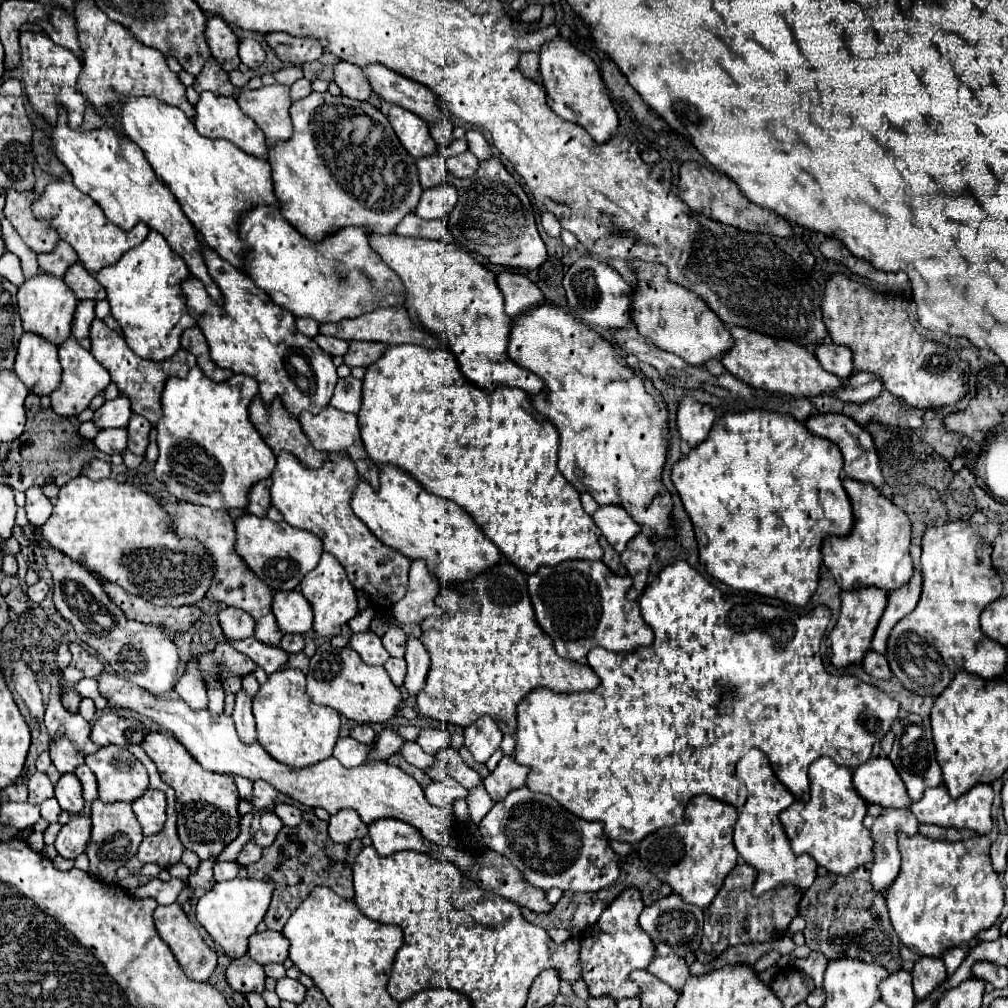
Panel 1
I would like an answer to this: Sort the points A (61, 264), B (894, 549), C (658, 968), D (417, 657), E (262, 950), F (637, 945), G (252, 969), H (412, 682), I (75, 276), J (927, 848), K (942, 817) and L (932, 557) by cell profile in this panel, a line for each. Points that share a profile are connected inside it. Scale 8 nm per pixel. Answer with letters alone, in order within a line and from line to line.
A
B
C
D H
E
F
G
I
J
K
L

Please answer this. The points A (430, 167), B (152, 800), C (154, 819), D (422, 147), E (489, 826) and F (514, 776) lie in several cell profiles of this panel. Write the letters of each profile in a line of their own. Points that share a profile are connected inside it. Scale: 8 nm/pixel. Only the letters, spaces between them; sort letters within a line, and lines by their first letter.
A
B C
D
E
F

